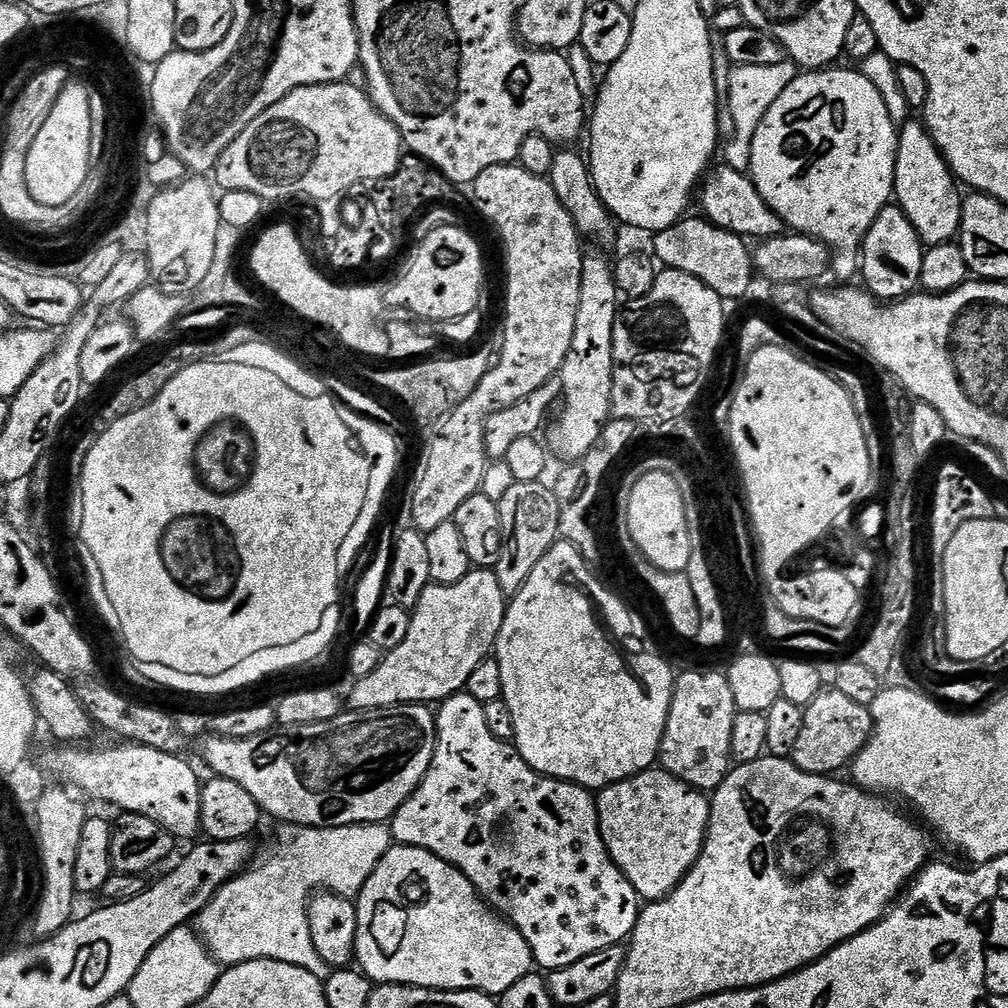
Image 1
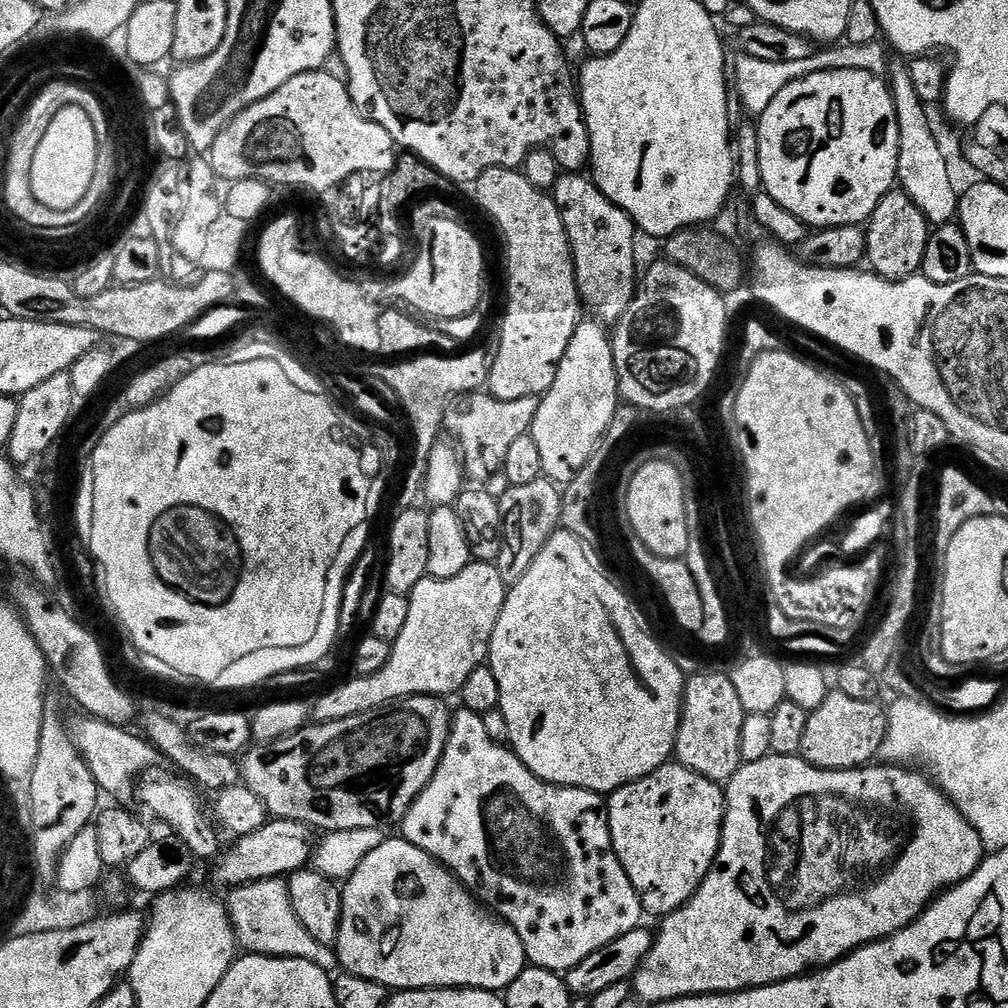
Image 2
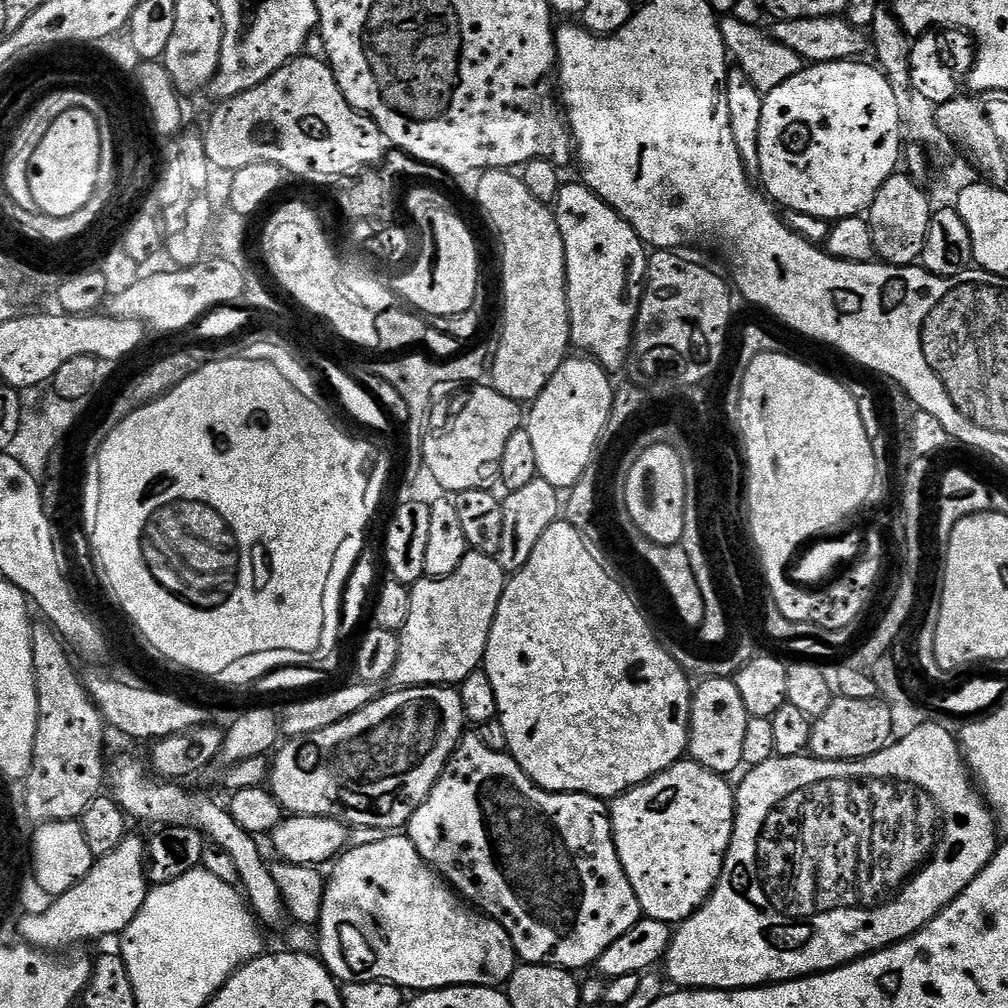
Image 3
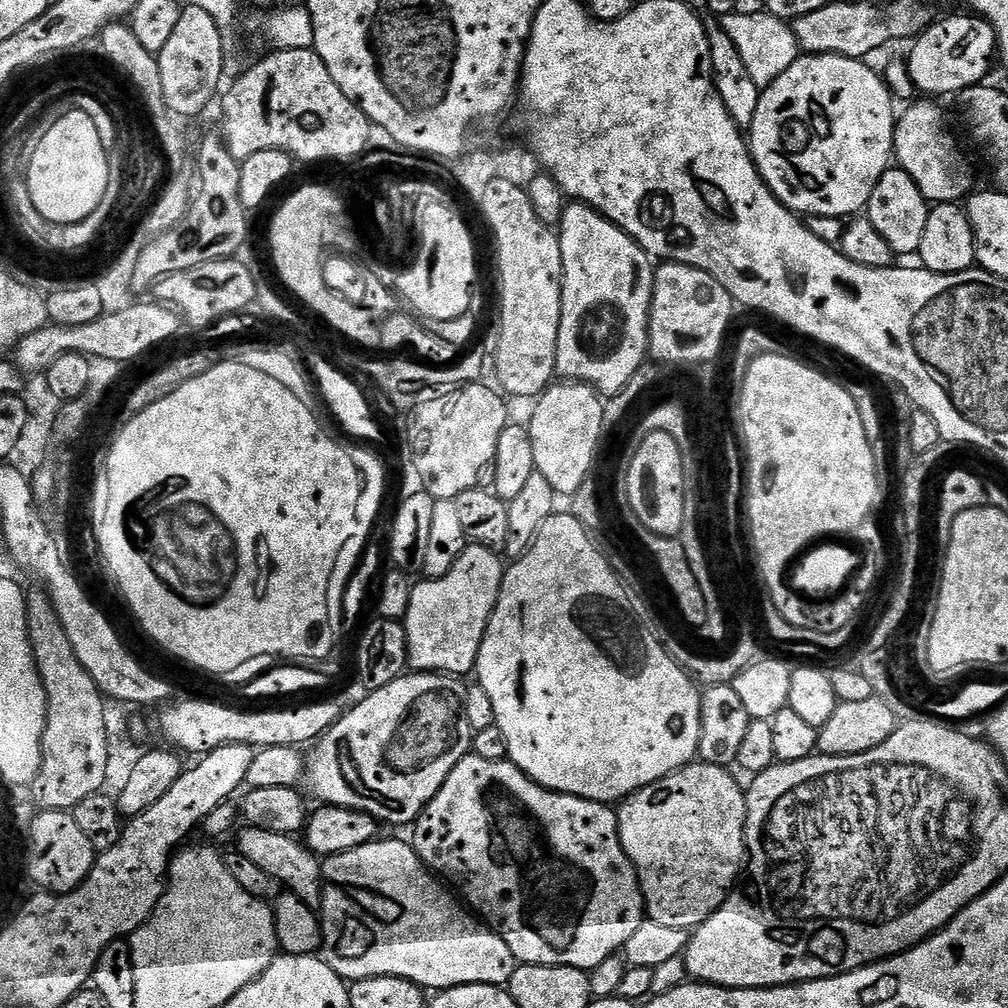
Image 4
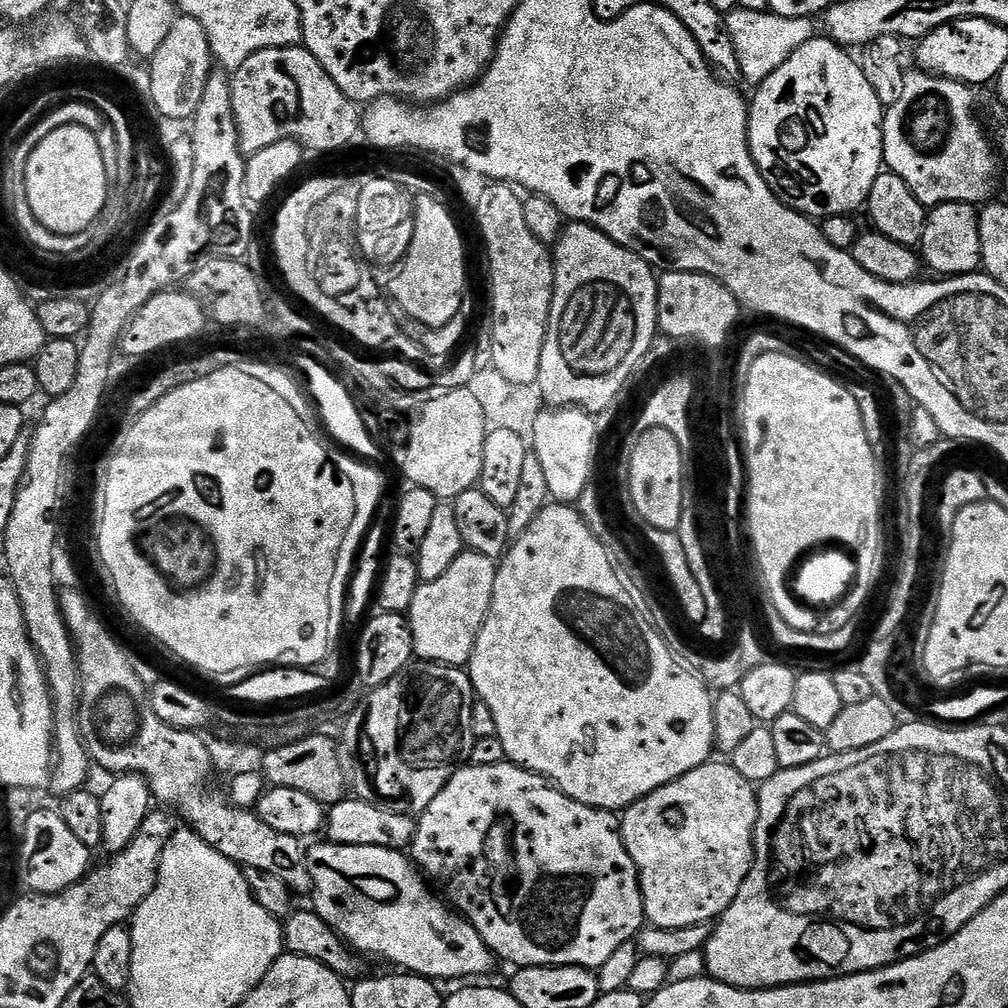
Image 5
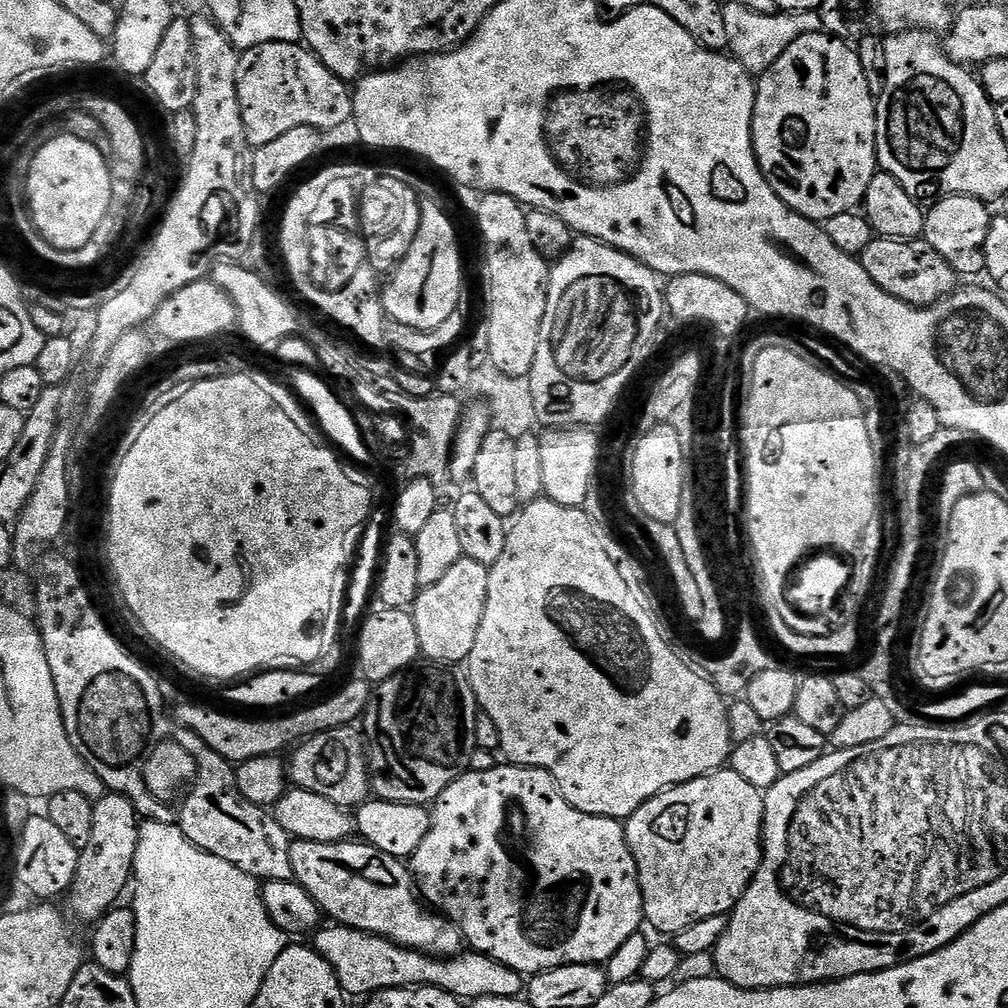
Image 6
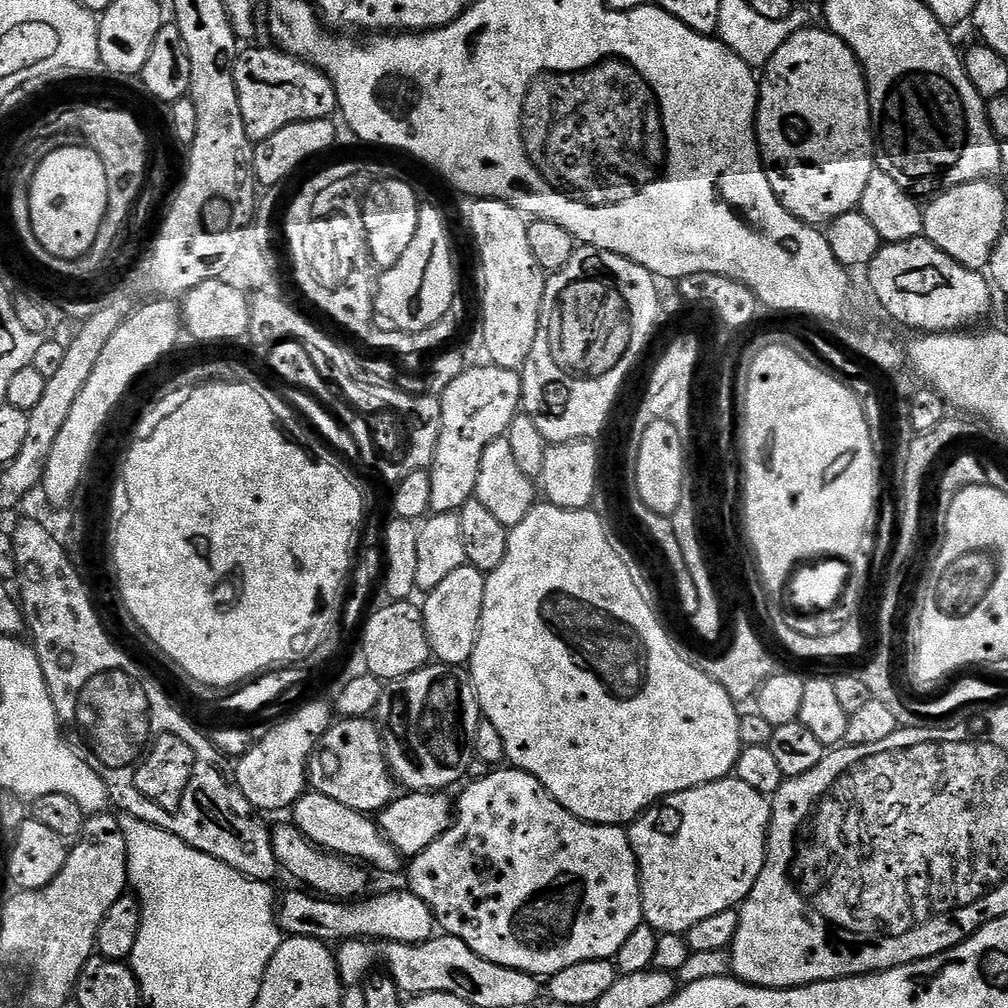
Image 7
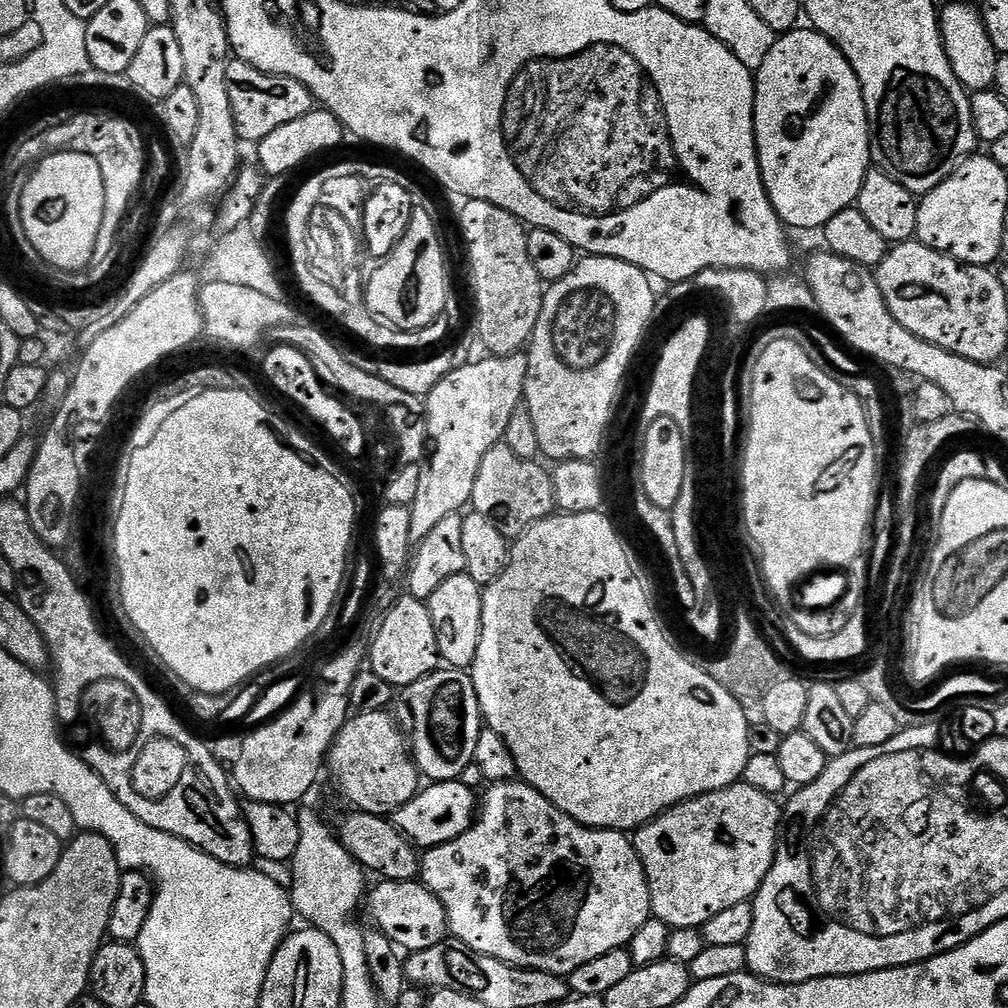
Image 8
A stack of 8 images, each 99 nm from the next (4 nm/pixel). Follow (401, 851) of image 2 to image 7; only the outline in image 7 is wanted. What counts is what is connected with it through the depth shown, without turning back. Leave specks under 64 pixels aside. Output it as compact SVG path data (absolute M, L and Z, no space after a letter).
M291 822L280 824L271 829L272 845L276 855L276 863L281 869L284 868L296 880L301 880L301 885L307 886L317 894L323 894L328 898L339 898L348 902L353 898L365 895L368 888L369 873L359 863L353 862L342 856L335 856L332 852L326 852L323 848L317 848L311 844Z

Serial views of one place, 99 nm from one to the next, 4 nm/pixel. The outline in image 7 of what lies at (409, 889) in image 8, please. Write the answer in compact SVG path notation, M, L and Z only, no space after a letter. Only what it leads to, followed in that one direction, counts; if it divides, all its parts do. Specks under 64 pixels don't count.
M300 890L304 892L288 892L285 896L281 895L278 900L278 919L279 925L288 936L301 936L302 938L314 938L315 940L322 940L325 942L343 942L346 940L374 940L377 942L387 942L393 940L394 942L402 942L403 944L424 944L426 941L431 940L438 932L438 921L435 912L431 906L424 902L418 894L411 890L403 890L404 892L386 892L382 896L376 896L370 900L369 898L356 898L351 902L341 902L336 898L325 898L323 895L317 894L311 890Z

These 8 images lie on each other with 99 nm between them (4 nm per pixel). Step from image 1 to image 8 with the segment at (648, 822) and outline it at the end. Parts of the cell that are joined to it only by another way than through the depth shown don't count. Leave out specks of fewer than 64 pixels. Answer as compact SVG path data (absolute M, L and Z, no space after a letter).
M737 782L728 788L675 804L644 827L635 829L634 843L648 879L652 916L666 922L671 929L703 929L714 914L730 906L749 903L774 862L776 846L782 835L782 808L776 803L773 797L762 794L762 790Z

